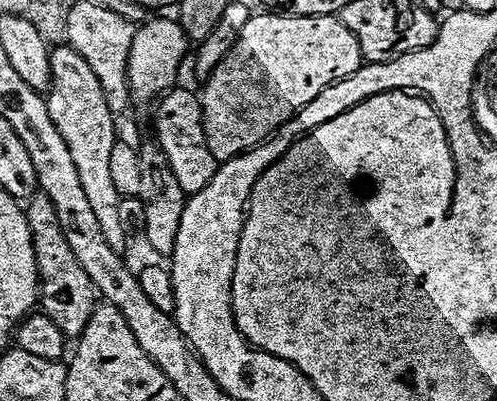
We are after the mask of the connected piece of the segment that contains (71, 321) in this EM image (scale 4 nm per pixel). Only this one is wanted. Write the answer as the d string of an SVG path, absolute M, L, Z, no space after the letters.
M36 192L26 199L25 213L39 273L38 305L42 313L47 314L49 320L53 320L53 324L61 330L67 340L78 339L85 324L89 324L89 316L93 316L97 305L95 286L65 241L65 232L61 232L61 223L57 221L53 200L49 200L49 196L42 192Z

